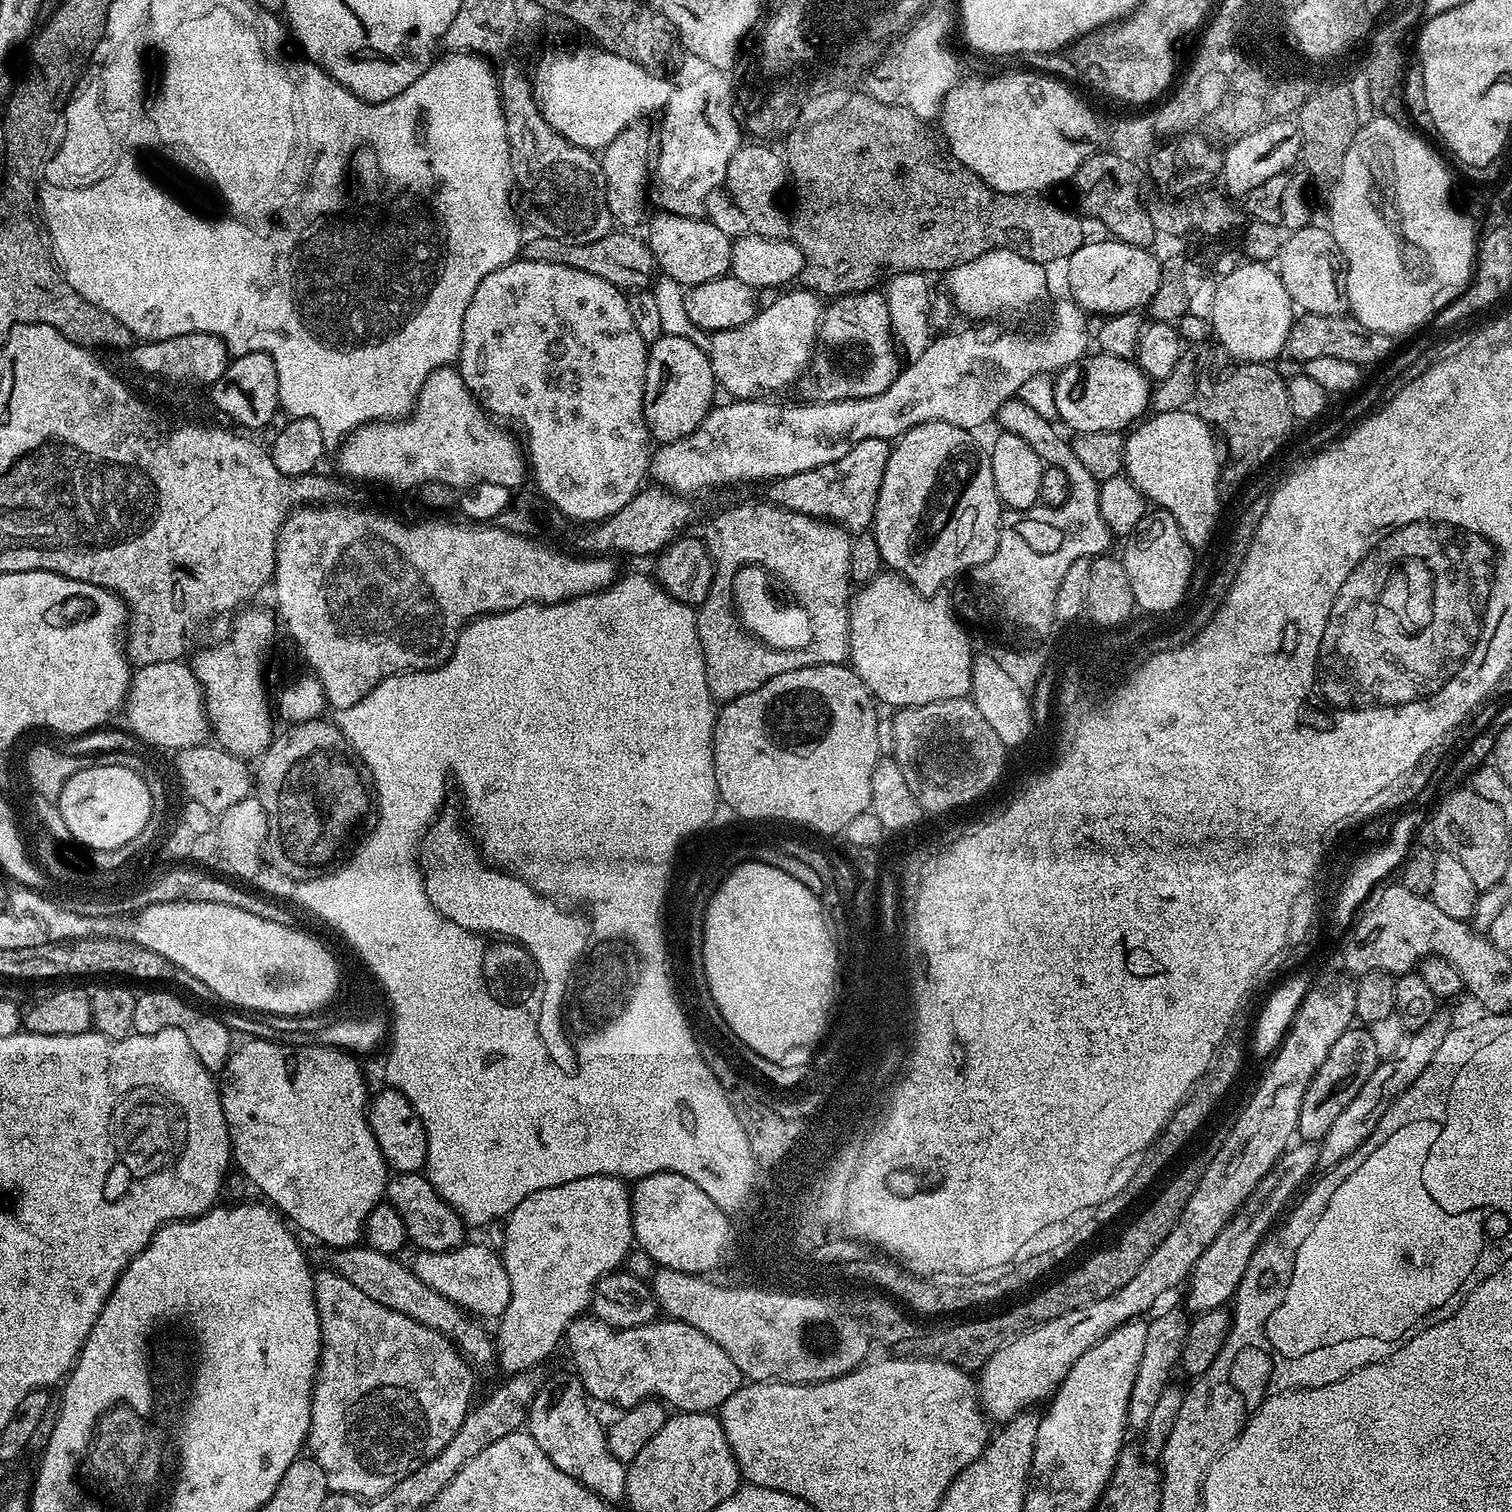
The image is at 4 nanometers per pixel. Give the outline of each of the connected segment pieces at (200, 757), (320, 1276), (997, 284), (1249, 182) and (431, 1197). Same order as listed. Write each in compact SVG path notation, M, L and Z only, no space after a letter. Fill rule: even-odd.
M205 742L193 748L182 748L175 753L176 776L184 787L184 792L193 800L197 809L219 814L238 806L254 792L254 772L247 768L241 757L227 752L225 748Z
M335 1270L328 1272L317 1271L314 1276L314 1290L316 1291L316 1309L320 1323L320 1368L316 1372L316 1384L312 1387L312 1413L310 1414L310 1430L306 1441L307 1447L312 1447L311 1459L326 1470L328 1491L341 1496L355 1496L365 1502L384 1496L395 1484L402 1482L410 1474L418 1470L430 1458L434 1458L454 1438L454 1434L464 1425L466 1414L470 1411L472 1400L472 1372L469 1361L465 1360L458 1351L455 1343L438 1330L402 1314L398 1310L390 1310L374 1298L366 1298L358 1286L346 1282L342 1274Z
M992 248L970 262L949 269L945 279L955 311L976 318L978 322L1036 303L1043 298L1050 282L1050 276L1043 270L1020 260L1012 250L1004 248Z
M1285 118L1250 132L1235 139L1222 156L1221 173L1226 184L1225 191L1229 197L1240 200L1248 196L1266 181L1281 177L1299 159L1301 146L1300 134L1291 119ZM1292 123L1292 124L1291 124ZM1288 169L1288 170L1287 170Z
M420 1172L393 1175L388 1181L386 1200L394 1206L394 1210L398 1210L408 1231L409 1241L413 1245L416 1243L417 1249L426 1252L449 1252L466 1243L464 1219L437 1194L427 1175Z

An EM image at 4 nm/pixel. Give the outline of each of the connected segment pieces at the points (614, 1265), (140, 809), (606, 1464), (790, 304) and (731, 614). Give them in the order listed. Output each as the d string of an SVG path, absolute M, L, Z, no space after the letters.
M591 1176L590 1178L578 1178L574 1182L562 1182L562 1186L550 1186L546 1190L538 1190L530 1194L530 1198L522 1198L518 1206L503 1221L506 1232L506 1242L502 1251L502 1259L506 1266L506 1274L510 1278L510 1302L506 1310L498 1318L500 1324L494 1331L494 1356L500 1360L500 1368L506 1372L504 1374L513 1374L524 1372L530 1368L543 1365L543 1360L555 1350L561 1347L565 1339L568 1327L570 1327L579 1316L585 1315L589 1311L592 1302L592 1291L598 1281L603 1276L609 1276L610 1273L617 1271L623 1265L624 1259L634 1247L634 1237L632 1235L632 1194L629 1185L618 1176Z
M90 766L86 770L78 770L78 774L74 774L74 778L66 782L66 786L62 786L58 807L75 843L85 844L92 852L110 851L125 845L142 832L154 811L152 796L154 792L148 787L148 783L134 774L134 770L126 770L126 766Z
M568 1372L549 1375L545 1379L529 1407L526 1431L532 1435L534 1442L538 1442L538 1446L542 1446L546 1458L550 1458L558 1470L570 1474L570 1478L586 1485L594 1495L606 1501L623 1501L626 1496L627 1467L614 1458L614 1454L610 1454L605 1425L600 1425L599 1418L592 1413L593 1405L580 1377Z
M799 290L800 292L788 292L785 291L783 294L785 296L780 296L777 298L773 304L768 304L759 309L757 314L754 318L750 318L750 322L746 322L742 326L738 326L737 328L731 328L730 330L722 330L720 333L717 333L716 339L717 340L714 344L716 349L711 349L710 356L713 360L712 369L714 370L714 374L716 375L716 382L717 385L721 389L724 388L726 391L729 392L729 397L738 399L738 400L758 400L761 398L768 398L771 392L780 392L783 388L788 388L791 386L792 383L795 382L796 379L799 378L800 375L805 375L806 369L812 363L812 353L816 347L816 341L818 339L818 333L820 330L820 318L822 315L822 300L817 293L811 290Z
M771 502L763 503L728 508L718 513L702 531L704 543L714 550L716 573L712 579L712 593L706 602L698 605L696 625L704 628L704 632L712 632L712 628L716 628L716 632L732 632L732 636L704 636L700 643L706 662L706 682L712 699L717 702L750 694L750 690L758 690L762 682L783 672L808 668L808 660L816 660L812 652L808 652L808 656L768 656L771 648L768 644L755 636L748 640L752 633L740 623L732 596L732 583L741 567L760 565L776 574L780 561L796 560L796 564L784 564L784 568L816 568L816 572L820 572L816 580L850 580L848 563L852 542L840 525L777 508Z

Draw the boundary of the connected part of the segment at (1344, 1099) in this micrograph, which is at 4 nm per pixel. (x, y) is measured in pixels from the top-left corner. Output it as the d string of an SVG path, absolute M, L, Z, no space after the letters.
M1353 1026L1344 1031L1342 1037L1334 1042L1325 1062L1312 1076L1302 1106L1299 1107L1297 1135L1305 1143L1319 1143L1327 1134L1331 1124L1342 1110L1358 1094L1362 1085L1372 1076L1382 1060L1382 1052L1374 1038L1373 1031L1362 1026Z

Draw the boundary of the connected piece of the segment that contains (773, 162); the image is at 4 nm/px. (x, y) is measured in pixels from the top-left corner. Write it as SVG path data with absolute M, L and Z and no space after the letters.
M744 142L730 159L723 187L732 195L734 202L738 202L738 210L746 214L748 227L755 235L786 240L792 234L792 221L786 215L786 208L784 212L780 205L780 195L789 184L790 173L785 157L775 147Z

